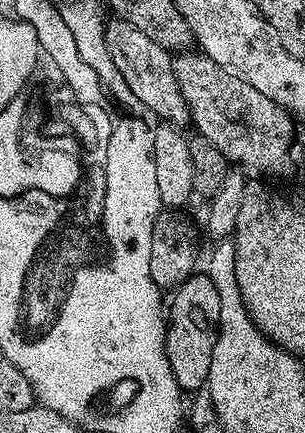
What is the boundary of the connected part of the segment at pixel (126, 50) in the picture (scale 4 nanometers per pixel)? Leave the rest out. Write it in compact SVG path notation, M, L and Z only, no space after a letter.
M120 20L110 21L104 32L105 47L111 60L127 80L131 92L135 92L135 96L153 113L154 119L178 128L188 127L191 119L187 100L183 100L179 80L173 71L174 55L155 44L155 40L151 40L144 32L139 32L131 24Z

